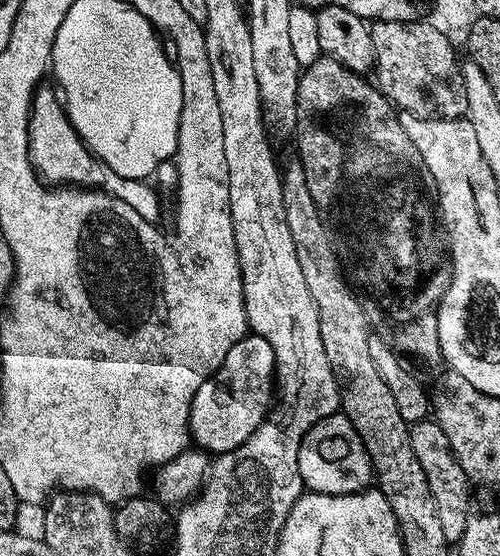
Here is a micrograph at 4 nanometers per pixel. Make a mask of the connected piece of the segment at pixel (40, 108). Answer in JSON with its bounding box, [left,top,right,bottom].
[27,85,105,189]

